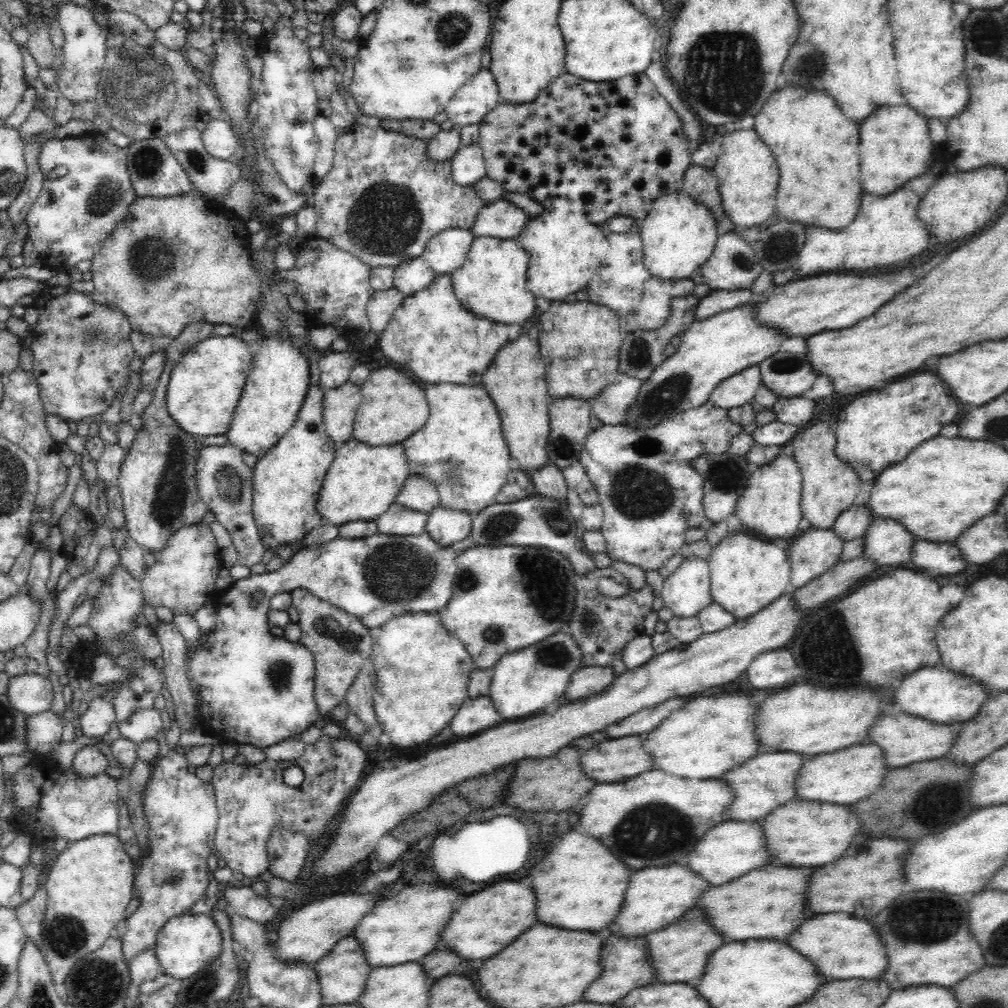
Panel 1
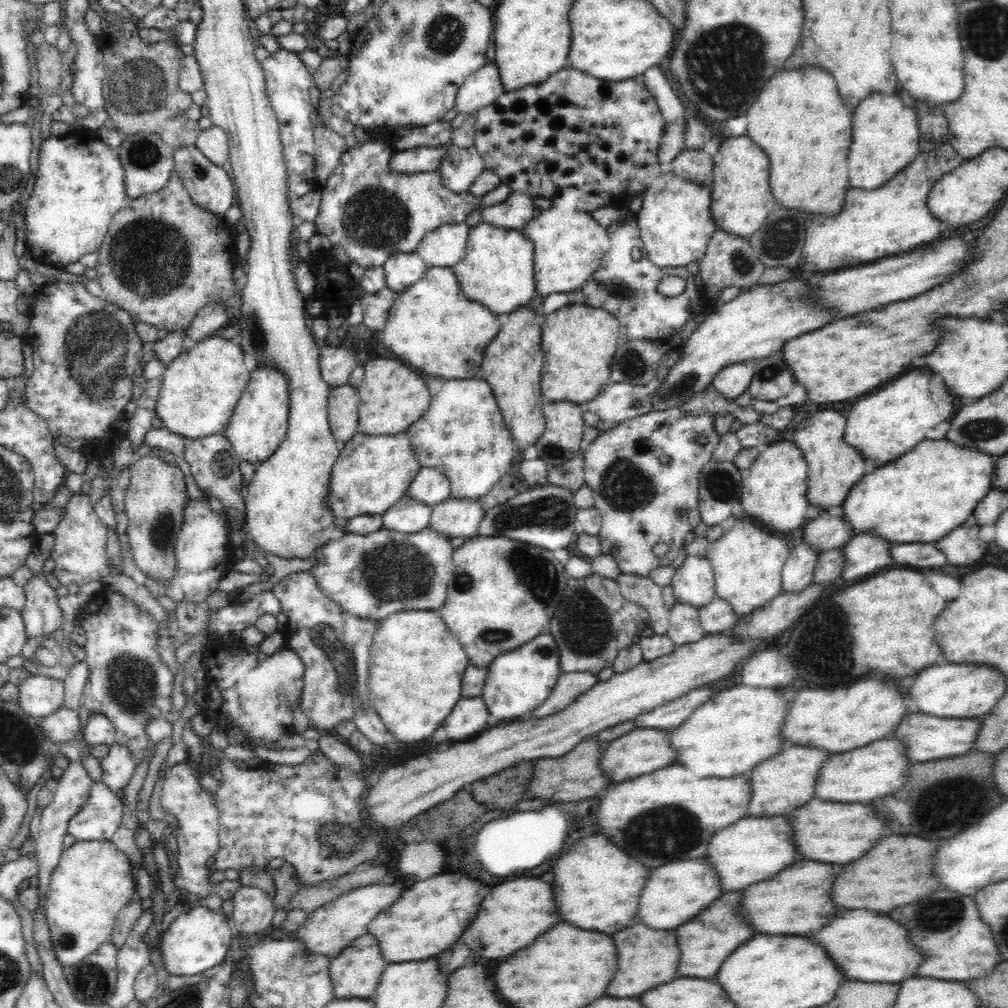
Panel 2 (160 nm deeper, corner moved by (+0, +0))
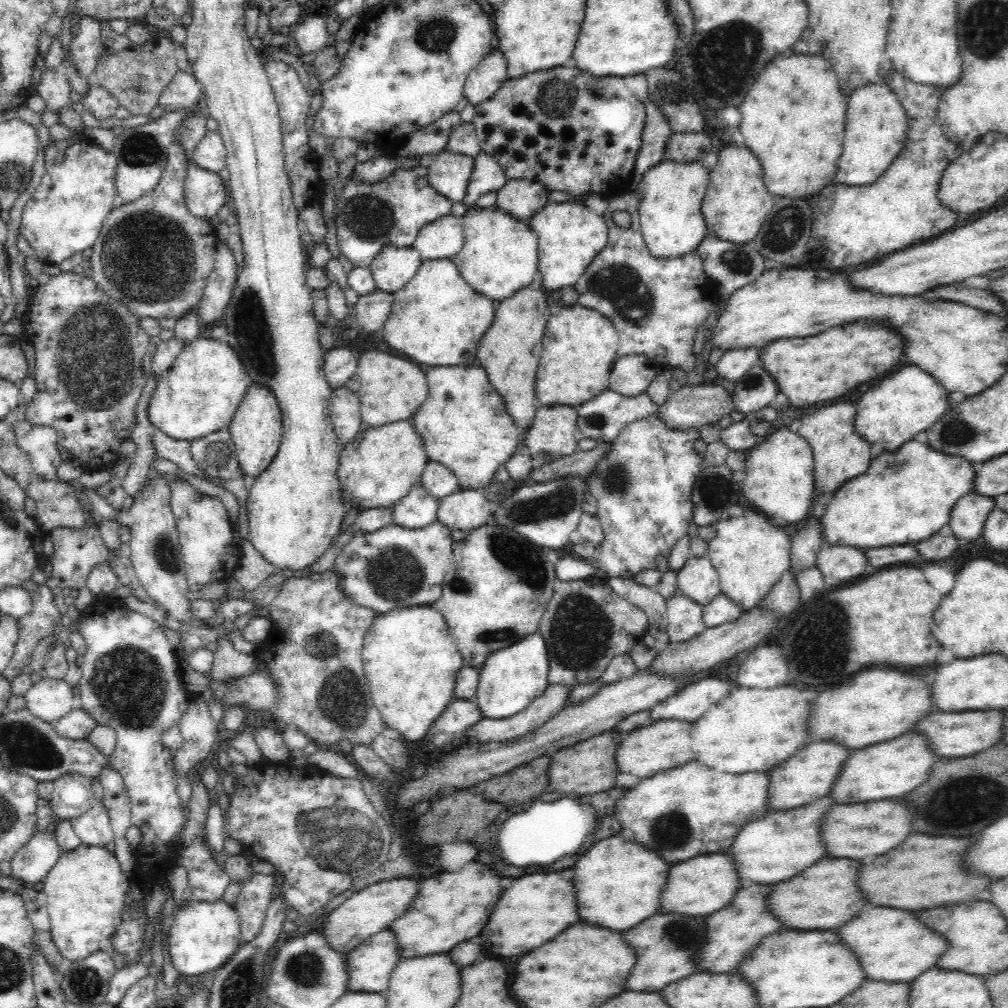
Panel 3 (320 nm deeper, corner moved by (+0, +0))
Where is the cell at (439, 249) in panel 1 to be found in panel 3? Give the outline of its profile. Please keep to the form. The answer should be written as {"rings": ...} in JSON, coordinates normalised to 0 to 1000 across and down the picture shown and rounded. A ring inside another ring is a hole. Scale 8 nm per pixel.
{"rings":[[[442,212],[433,216],[431,220],[425,220],[417,226],[415,234],[409,240],[409,246],[413,247],[419,258],[429,256],[447,256],[456,250],[460,242],[459,219],[457,215]]]}

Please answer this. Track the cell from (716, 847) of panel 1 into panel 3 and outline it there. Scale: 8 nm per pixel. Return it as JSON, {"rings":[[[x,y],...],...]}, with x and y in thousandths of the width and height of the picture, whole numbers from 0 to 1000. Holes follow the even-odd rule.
{"rings":[[[819,789],[788,803],[764,805],[758,812],[740,817],[730,828],[730,835],[726,836],[722,845],[737,879],[772,877],[819,851],[819,843],[813,831],[813,819],[817,817],[815,812],[827,799],[830,796]]]}

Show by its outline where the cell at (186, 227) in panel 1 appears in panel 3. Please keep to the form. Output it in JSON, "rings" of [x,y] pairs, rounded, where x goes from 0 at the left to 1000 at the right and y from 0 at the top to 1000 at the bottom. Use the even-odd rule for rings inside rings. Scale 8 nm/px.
{"rings":[[[200,90],[196,99],[192,101],[192,105],[181,114],[177,125],[171,131],[172,139],[166,147],[166,163],[153,188],[125,202],[116,200],[103,217],[99,232],[91,244],[89,259],[91,275],[95,283],[107,294],[123,301],[131,312],[139,315],[149,313],[155,316],[177,316],[183,313],[187,308],[190,308],[198,300],[212,264],[215,228],[211,226],[207,218],[194,216],[185,207],[182,195],[183,182],[189,154],[181,148],[181,142],[179,142],[183,135],[184,121],[190,116],[205,114],[204,107],[205,97],[203,97],[203,91]]]}

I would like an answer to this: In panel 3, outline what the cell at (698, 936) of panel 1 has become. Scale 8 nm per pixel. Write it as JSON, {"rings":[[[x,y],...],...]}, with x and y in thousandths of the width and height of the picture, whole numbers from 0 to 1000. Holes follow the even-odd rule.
{"rings":[[[747,877],[744,881],[737,879],[722,896],[722,899],[700,909],[702,911],[700,913],[702,935],[690,948],[693,960],[708,966],[725,965],[726,960],[729,963],[734,956],[740,954],[742,946],[754,937],[756,931],[772,923],[779,923],[766,909],[766,905],[762,905],[760,891],[764,887],[764,881],[766,879],[754,879],[754,877]]]}

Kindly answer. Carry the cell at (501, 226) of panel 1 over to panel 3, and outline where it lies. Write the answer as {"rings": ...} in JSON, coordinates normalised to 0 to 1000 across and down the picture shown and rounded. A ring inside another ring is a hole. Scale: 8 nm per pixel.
{"rings":[[[504,177],[502,183],[492,188],[491,204],[514,218],[525,219],[546,197],[546,189],[532,179]]]}

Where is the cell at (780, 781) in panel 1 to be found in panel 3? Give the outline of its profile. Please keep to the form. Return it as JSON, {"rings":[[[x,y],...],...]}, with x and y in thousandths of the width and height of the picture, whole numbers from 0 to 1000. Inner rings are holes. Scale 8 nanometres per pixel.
{"rings":[[[817,733],[815,736],[806,736],[800,742],[794,743],[794,746],[790,748],[790,752],[784,752],[782,756],[770,760],[764,766],[761,801],[766,802],[764,805],[779,805],[800,799],[821,789],[825,780],[828,779],[832,766],[836,763],[837,758],[839,758],[839,753],[844,751],[845,746],[847,746],[845,742],[841,742],[831,736],[825,736],[822,733]]]}

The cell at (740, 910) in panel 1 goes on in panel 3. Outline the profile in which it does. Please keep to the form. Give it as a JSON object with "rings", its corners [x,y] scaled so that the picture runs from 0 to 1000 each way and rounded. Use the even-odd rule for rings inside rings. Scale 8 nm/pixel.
{"rings":[[[817,851],[817,853],[810,855],[810,859],[804,859],[802,863],[792,867],[790,871],[784,871],[784,873],[774,875],[772,879],[768,879],[766,887],[764,887],[764,893],[762,893],[764,903],[778,917],[776,921],[779,923],[782,919],[790,921],[790,923],[821,923],[821,921],[831,921],[831,919],[843,915],[845,911],[849,911],[849,907],[859,899],[859,891],[853,885],[853,881],[849,879],[851,865],[853,865],[853,857],[849,857],[847,853]]]}

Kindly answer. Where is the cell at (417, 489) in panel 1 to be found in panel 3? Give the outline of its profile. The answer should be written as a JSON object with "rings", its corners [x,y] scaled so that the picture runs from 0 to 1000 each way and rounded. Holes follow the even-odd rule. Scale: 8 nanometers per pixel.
{"rings":[[[429,456],[425,457],[419,467],[416,478],[429,493],[435,496],[456,486],[456,476],[449,466]]]}

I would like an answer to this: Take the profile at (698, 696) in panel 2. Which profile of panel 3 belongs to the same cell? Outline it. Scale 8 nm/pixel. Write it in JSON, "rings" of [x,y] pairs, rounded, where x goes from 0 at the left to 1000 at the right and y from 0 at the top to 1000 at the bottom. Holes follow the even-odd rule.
{"rings":[[[700,669],[691,672],[690,675],[677,682],[677,685],[674,685],[671,688],[663,690],[661,694],[647,700],[644,703],[646,714],[673,712],[673,714],[688,716],[700,706],[702,700],[720,692],[727,684],[724,675],[702,673]]]}

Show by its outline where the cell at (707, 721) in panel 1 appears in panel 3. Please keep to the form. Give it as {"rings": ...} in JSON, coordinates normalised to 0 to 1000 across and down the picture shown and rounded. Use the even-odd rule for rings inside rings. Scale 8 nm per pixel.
{"rings":[[[727,679],[725,688],[716,696],[704,700],[702,706],[688,716],[687,742],[690,746],[690,754],[704,762],[734,768],[756,762],[758,744],[758,764],[766,764],[802,738],[802,708],[804,694],[788,681],[752,685]]]}

